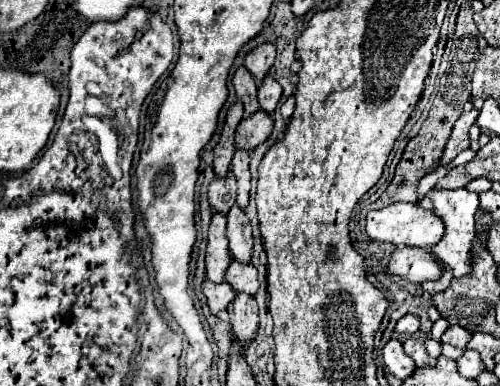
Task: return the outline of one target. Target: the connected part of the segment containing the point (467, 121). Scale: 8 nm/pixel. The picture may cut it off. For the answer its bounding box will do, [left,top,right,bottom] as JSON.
[442,109,478,165]

